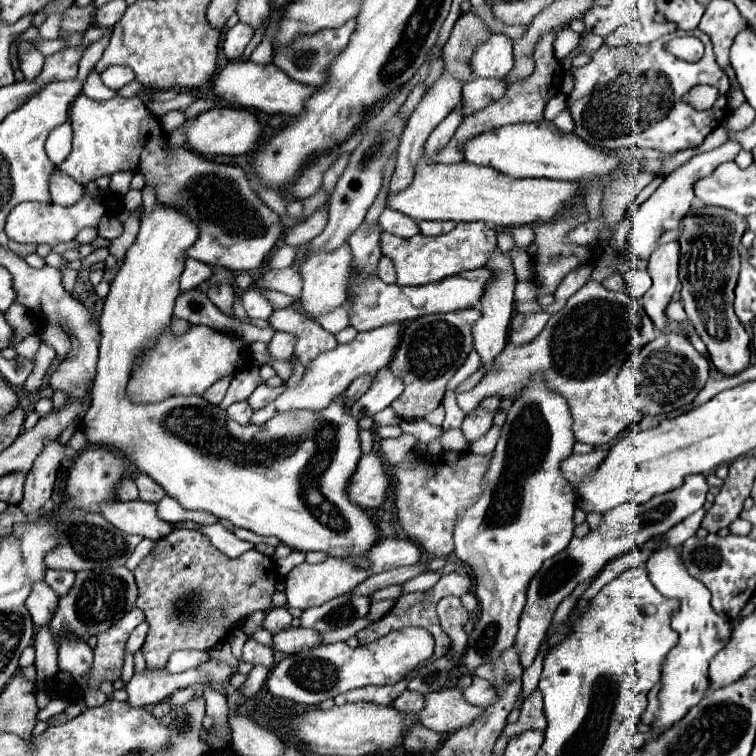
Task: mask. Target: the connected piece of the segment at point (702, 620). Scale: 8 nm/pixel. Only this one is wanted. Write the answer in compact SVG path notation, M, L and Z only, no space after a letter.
M664 534L652 536L652 540L656 544L654 544L654 550L650 552L650 556L646 560L646 570L648 570L650 582L664 596L674 598L674 600L680 602L678 610L670 618L672 628L680 634L680 642L668 654L664 670L662 670L664 688L660 692L660 712L656 714L656 722L652 724L654 734L660 734L666 728L670 728L694 704L698 704L704 698L704 692L708 688L708 664L710 664L712 656L726 646L726 642L732 634L732 624L712 610L710 594L708 594L706 586L700 580L696 580L688 574L680 550L676 546L670 546L670 544L662 542L662 536Z

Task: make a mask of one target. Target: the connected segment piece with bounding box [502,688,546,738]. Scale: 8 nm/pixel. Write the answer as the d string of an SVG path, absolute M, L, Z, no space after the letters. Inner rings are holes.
M538 688L524 700L522 708L520 708L520 718L514 724L506 724L506 728L502 730L502 736L506 738L514 738L526 730L544 730L546 728L546 718L544 718L544 710L540 704L540 692Z

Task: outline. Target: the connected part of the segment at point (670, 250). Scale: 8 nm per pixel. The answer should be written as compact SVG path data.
M678 238L656 248L656 252L650 256L648 262L648 274L654 284L644 294L642 306L658 330L664 330L668 326L664 308L678 286L678 262L680 262Z

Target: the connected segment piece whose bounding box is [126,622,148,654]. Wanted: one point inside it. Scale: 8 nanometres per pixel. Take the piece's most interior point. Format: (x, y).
(136, 639)

